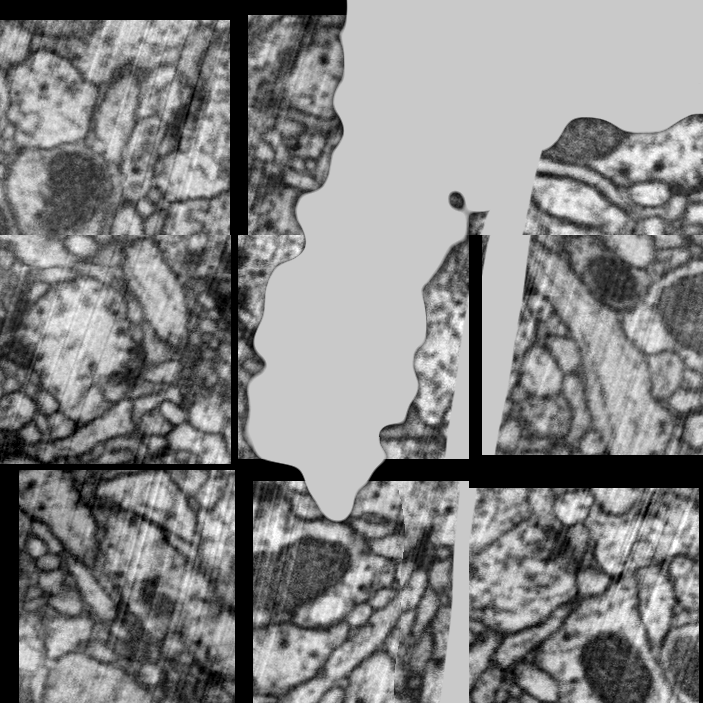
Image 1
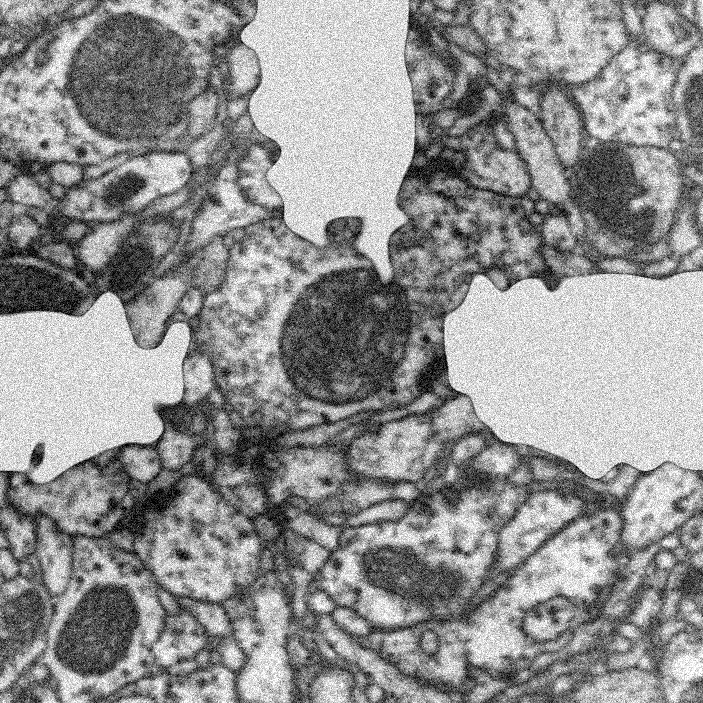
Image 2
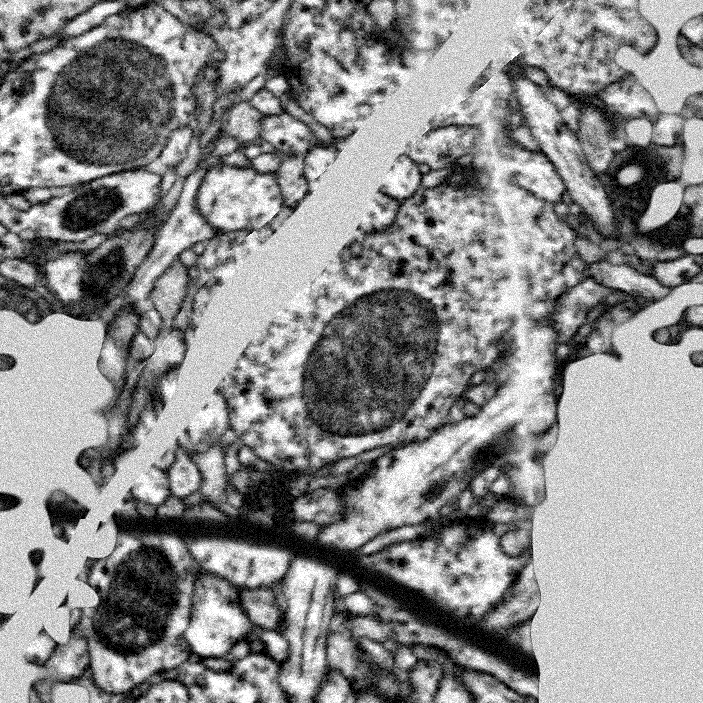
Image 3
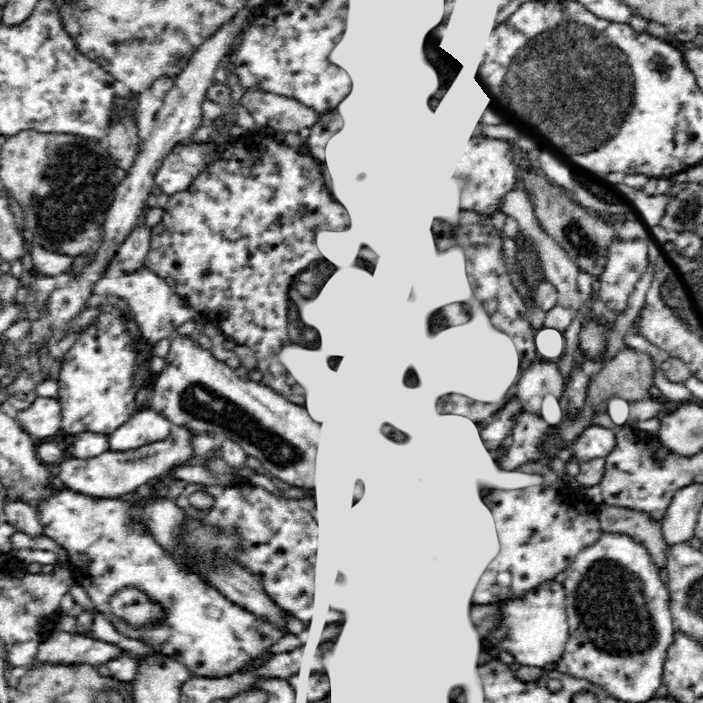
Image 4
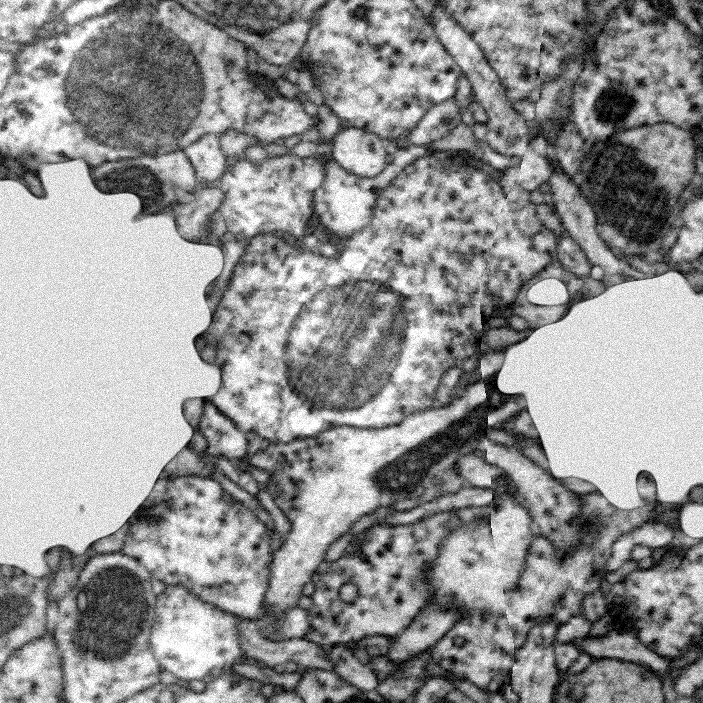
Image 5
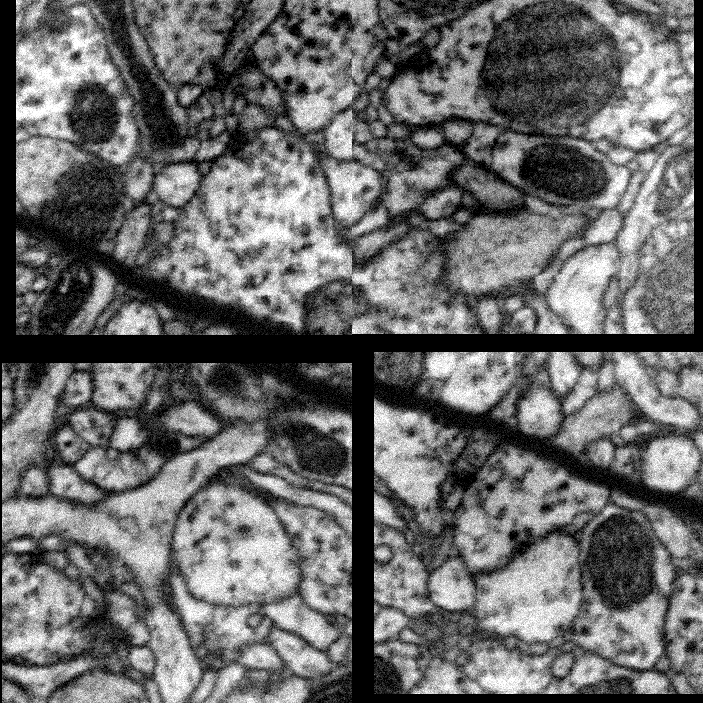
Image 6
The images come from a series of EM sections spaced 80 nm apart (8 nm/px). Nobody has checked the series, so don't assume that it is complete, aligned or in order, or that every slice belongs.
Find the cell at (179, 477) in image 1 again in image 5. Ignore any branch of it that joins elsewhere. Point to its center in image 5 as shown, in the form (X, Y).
(385, 563)

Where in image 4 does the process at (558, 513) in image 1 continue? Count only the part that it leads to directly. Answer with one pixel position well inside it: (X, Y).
(594, 442)

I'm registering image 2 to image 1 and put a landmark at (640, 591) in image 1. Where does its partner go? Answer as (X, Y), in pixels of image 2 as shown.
(73, 555)

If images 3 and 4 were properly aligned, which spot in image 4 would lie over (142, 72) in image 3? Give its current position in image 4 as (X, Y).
(539, 63)

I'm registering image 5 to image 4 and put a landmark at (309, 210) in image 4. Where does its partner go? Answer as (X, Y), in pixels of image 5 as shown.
(387, 231)

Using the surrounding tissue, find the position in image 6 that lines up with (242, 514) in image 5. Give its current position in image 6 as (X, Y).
(491, 471)

